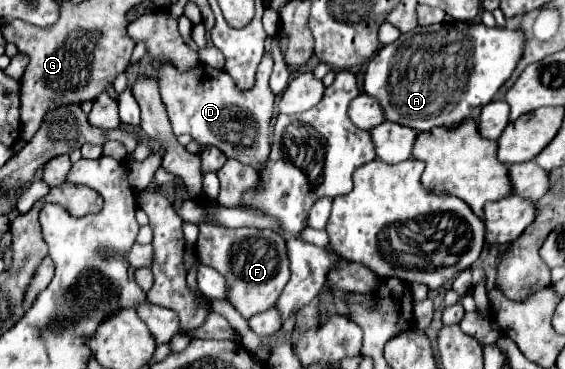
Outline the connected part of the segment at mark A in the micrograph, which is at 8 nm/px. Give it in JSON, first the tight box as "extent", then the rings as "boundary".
{"extent":[364,22,526,132],"boundary":[[[442,22],[418,26],[402,34],[396,42],[382,46],[380,52],[370,60],[364,78],[364,92],[380,100],[386,120],[390,122],[410,126],[418,132],[432,130],[436,126],[456,126],[466,118],[478,118],[480,108],[486,106],[496,96],[498,88],[512,76],[524,48],[526,34],[520,28],[488,28],[482,22]]]}

